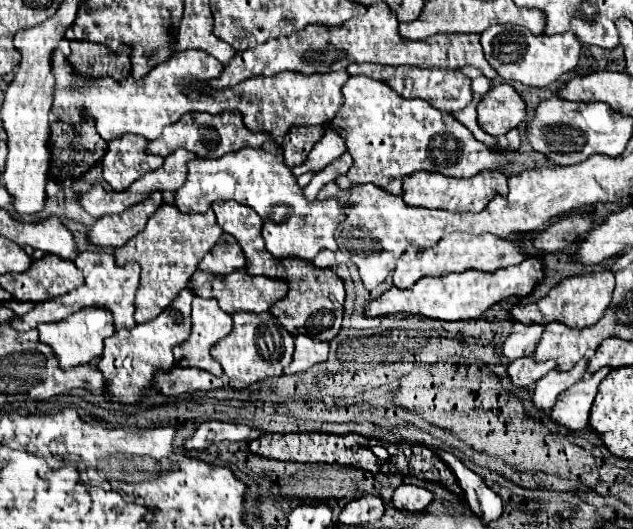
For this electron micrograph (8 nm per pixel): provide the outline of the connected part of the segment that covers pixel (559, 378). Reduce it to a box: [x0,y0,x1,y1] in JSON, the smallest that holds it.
[529,359,587,411]

